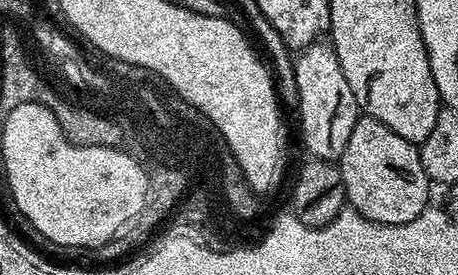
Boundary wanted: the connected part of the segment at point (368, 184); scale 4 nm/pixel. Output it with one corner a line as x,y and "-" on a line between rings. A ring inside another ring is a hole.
363,116
349,132
343,153
337,159
345,202
362,218
377,224
396,226
413,220
428,209
429,179
419,159
419,146
397,136
385,124

